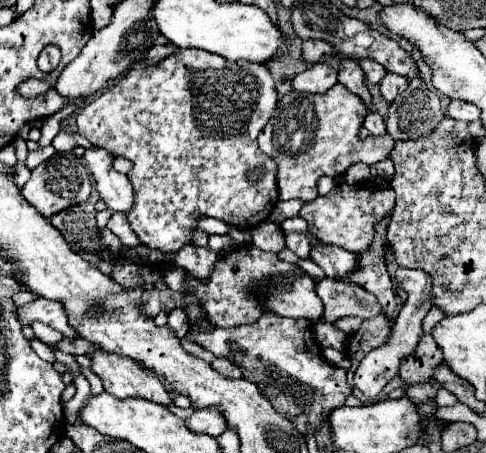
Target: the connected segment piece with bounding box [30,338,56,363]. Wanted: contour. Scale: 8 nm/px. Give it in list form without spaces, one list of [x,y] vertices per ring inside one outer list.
[[[37,338],[30,340],[30,344],[36,354],[38,354],[38,356],[40,356],[40,358],[42,358],[43,360],[50,363],[54,363],[56,361],[54,354],[52,353],[52,350],[48,345],[44,344]]]

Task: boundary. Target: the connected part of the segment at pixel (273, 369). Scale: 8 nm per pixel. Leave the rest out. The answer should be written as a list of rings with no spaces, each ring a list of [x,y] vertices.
[[[264,312],[254,324],[240,324],[234,328],[210,326],[212,330],[206,332],[200,324],[194,324],[186,338],[220,358],[234,360],[244,378],[256,384],[270,404],[302,434],[306,434],[306,430],[316,434],[316,430],[324,426],[328,410],[344,404],[352,394],[346,382],[346,370],[322,360],[320,346],[310,330],[310,320],[290,320]]]

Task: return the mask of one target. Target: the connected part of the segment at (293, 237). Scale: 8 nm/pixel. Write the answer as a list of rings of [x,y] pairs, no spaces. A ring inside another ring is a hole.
[[[286,232],[286,248],[290,248],[300,258],[308,258],[310,252],[310,240],[302,232]]]

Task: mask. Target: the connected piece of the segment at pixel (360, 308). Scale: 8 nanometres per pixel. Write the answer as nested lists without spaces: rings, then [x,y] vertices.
[[[324,278],[316,284],[316,294],[324,302],[324,322],[334,324],[344,316],[360,316],[364,320],[378,316],[382,306],[378,300],[358,284]]]

